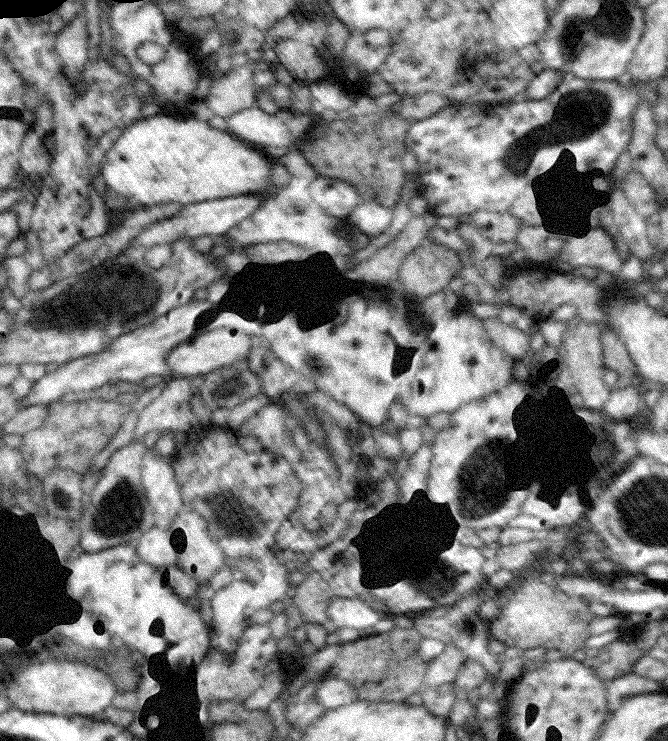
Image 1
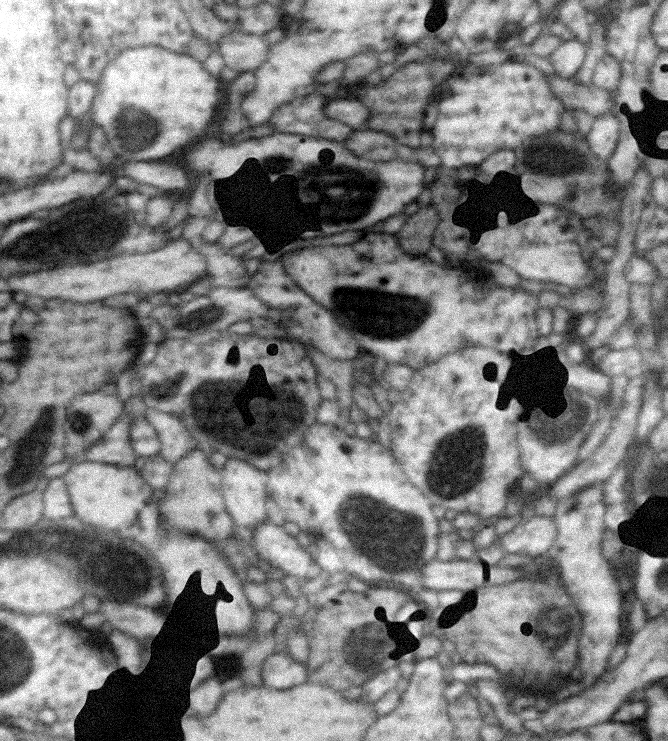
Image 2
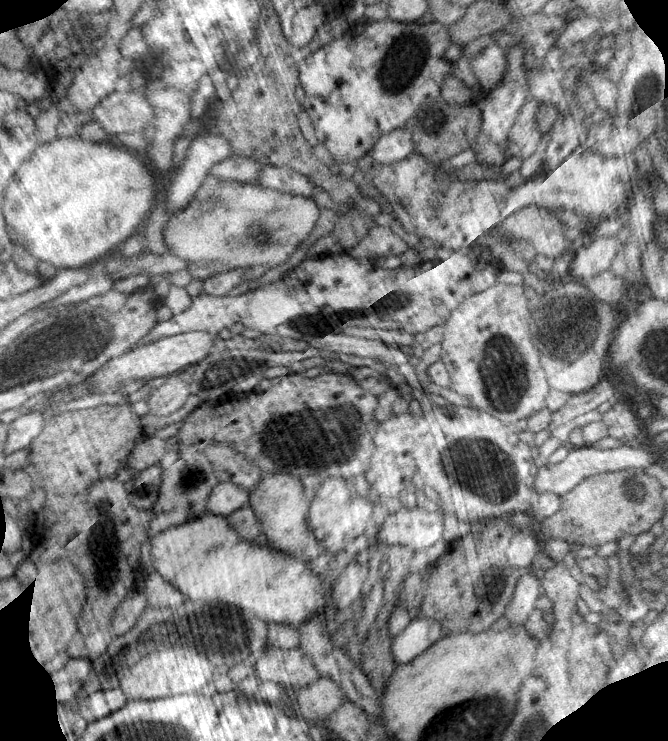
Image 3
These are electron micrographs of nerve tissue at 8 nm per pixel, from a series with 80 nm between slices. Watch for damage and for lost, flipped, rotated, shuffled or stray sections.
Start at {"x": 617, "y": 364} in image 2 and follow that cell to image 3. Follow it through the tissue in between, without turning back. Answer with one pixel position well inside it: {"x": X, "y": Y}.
{"x": 588, "y": 262}

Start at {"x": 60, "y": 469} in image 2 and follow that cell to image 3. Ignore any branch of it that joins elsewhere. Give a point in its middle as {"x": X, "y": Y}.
{"x": 188, "y": 478}

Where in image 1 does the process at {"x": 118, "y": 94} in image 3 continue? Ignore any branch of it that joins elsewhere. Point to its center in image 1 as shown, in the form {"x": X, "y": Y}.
{"x": 253, "y": 125}

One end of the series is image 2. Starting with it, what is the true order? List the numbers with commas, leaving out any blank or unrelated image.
2, 3, 1

